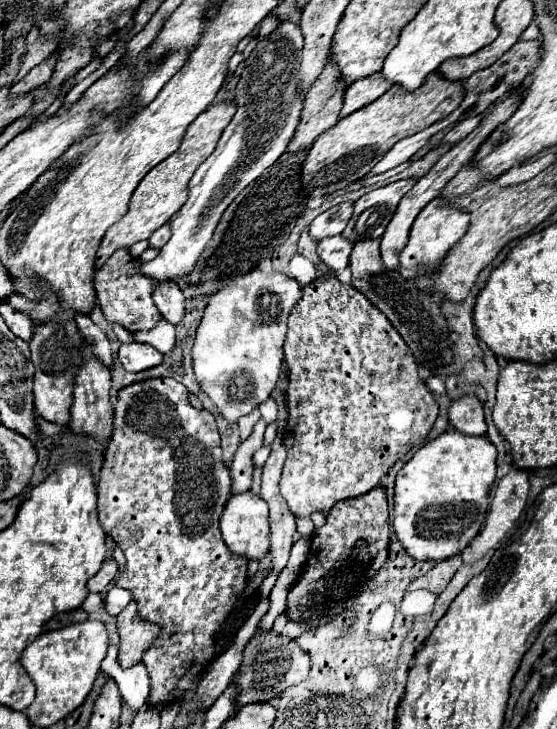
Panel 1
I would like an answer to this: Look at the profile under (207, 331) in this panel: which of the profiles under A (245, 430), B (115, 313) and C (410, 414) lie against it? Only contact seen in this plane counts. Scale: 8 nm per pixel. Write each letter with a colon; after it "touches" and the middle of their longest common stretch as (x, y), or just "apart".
A: touches (246, 414)
B: apart
C: touches (287, 322)

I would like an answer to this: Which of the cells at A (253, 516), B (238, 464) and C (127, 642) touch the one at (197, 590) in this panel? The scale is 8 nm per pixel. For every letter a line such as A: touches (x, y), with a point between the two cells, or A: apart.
A: touches (222, 535)
B: touches (230, 480)
C: touches (150, 622)

